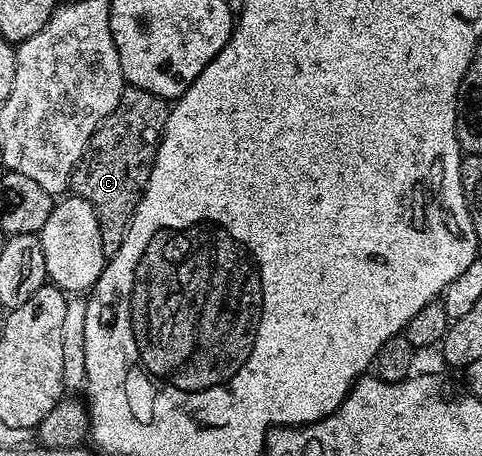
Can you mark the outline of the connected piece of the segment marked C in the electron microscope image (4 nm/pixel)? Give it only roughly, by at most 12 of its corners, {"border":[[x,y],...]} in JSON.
{"border":[[138,86],[119,96],[69,181],[119,252],[170,109]]}

